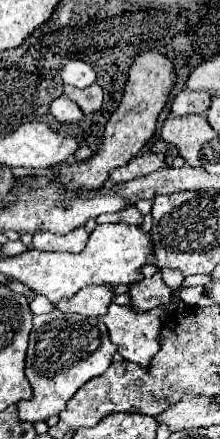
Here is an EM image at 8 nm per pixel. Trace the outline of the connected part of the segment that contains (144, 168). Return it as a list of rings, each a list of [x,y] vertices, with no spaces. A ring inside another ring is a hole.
[[[159,153],[135,155],[127,165],[113,169],[109,177],[115,183],[125,183],[125,181],[131,181],[131,179],[137,179],[137,177],[145,177],[145,175],[161,169],[163,165],[165,165],[165,155],[159,155]]]

